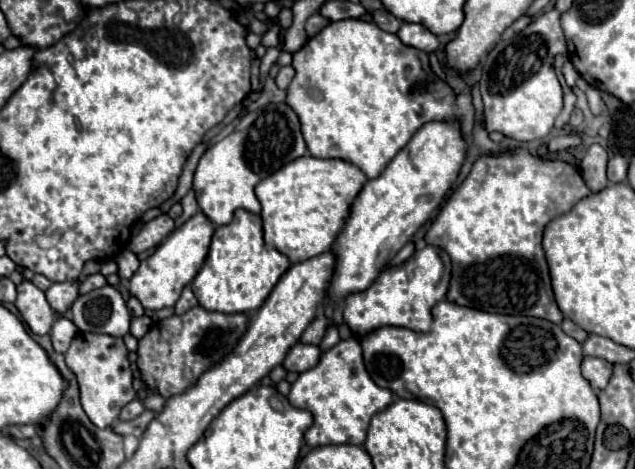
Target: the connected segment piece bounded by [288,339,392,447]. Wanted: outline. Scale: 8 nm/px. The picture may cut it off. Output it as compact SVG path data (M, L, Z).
M358 339L340 341L336 347L324 351L320 355L318 365L298 375L288 393L290 405L298 409L306 409L312 413L314 423L304 433L308 445L330 445L330 443L352 443L362 445L366 439L366 429L374 413L386 409L392 401L392 393L388 389L378 387L362 361L362 351Z

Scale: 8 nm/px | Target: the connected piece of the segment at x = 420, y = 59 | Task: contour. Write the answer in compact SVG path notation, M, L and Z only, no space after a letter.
M344 19L344 21L332 21L328 23L320 33L316 33L314 37L310 37L296 53L292 53L292 67L296 71L294 79L290 81L288 89L286 89L286 103L294 109L294 113L298 115L300 119L300 129L302 129L302 135L304 135L304 141L306 141L306 147L310 151L312 157L320 157L320 159L342 159L342 161L348 161L356 167L360 167L368 179L374 179L378 177L386 165L396 157L396 153L412 139L412 135L428 121L440 121L440 119L452 119L454 113L452 113L452 107L454 107L454 93L452 89L448 87L448 83L440 81L432 71L430 71L430 65L428 65L428 55L422 53L422 51L416 51L412 47L406 47L398 35L392 35L392 33L386 33L382 31L376 23L372 21L364 21L364 19Z

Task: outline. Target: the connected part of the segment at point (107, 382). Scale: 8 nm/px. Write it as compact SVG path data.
M78 333L72 339L72 345L64 357L66 357L66 365L76 375L82 409L96 427L100 429L110 427L118 419L120 409L138 397L138 393L132 387L128 349L122 339L110 335L96 335L96 333Z

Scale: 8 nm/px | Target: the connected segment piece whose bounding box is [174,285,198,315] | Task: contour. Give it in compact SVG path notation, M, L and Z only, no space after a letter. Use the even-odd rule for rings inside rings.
M188 285L188 287L182 291L182 295L180 295L178 303L174 305L174 309L176 309L178 315L182 315L182 313L186 313L188 309L192 309L192 307L196 307L196 305L198 305L198 301L196 301L196 297L194 297L194 293L192 293L192 287Z

